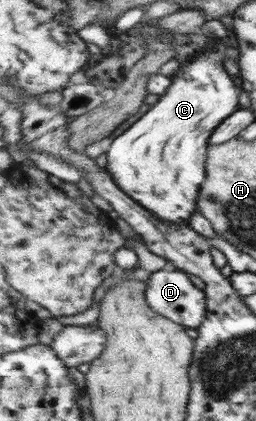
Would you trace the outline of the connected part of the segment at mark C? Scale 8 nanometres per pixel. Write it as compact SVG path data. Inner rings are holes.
M213 49L205 53L200 53L197 57L194 56L189 61L184 63L182 67L173 75L172 83L164 95L159 96L159 100L154 104L153 108L147 111L137 122L133 123L123 134L118 136L110 143L107 151L108 164L106 169L112 173L114 181L123 189L132 199L140 202L145 208L153 211L161 220L171 224L188 224L191 222L192 214L199 209L199 193L202 189L204 180L207 178L207 159L210 139L215 134L215 129L224 124L236 110L240 108L239 80L235 75L228 73L228 69L224 67L224 59L222 49Z

